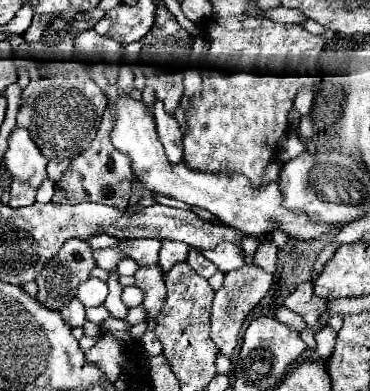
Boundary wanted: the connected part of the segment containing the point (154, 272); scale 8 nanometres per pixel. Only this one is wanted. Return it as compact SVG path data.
M138 265L134 273L136 287L142 289L144 301L142 307L146 309L148 317L156 317L166 301L166 287L164 287L164 273L160 265Z

